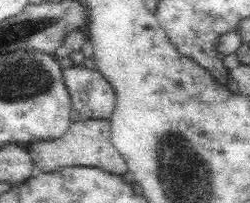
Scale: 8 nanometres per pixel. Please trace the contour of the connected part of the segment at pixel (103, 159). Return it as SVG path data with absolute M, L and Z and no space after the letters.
M81 119L71 122L65 135L59 139L28 142L25 147L36 171L49 173L63 167L97 167L108 173L121 176L128 172L123 156L110 140L111 122L108 119Z

